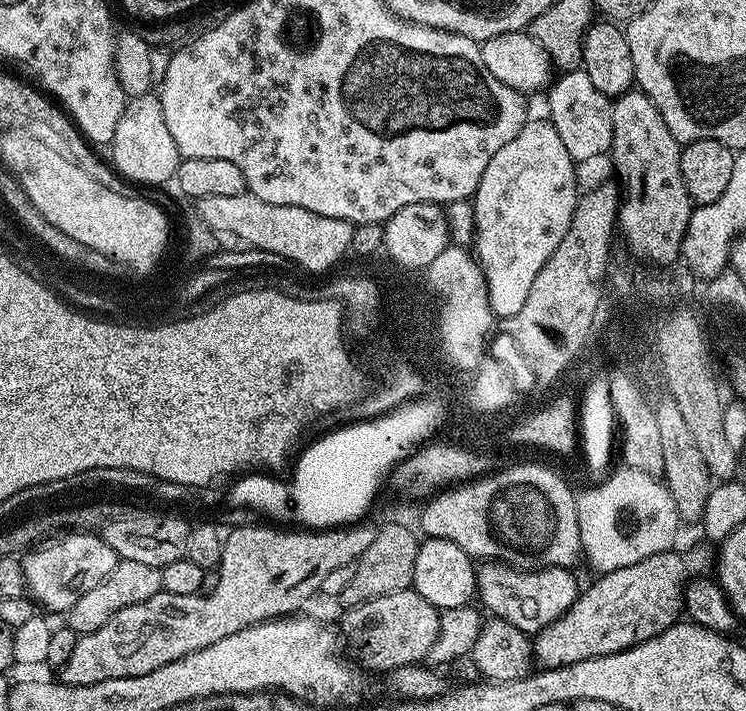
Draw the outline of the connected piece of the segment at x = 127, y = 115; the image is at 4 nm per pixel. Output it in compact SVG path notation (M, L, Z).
M159 95L134 96L125 103L122 118L118 118L118 126L114 130L110 151L110 160L116 172L132 184L164 184L175 177L182 157L166 127Z

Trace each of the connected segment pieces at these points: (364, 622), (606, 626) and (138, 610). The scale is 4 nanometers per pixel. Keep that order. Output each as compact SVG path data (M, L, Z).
M413 587L362 602L343 614L342 632L347 643L349 640L353 650L360 655L359 663L365 669L373 668L383 674L407 664L421 663L427 657L430 646L434 646L440 629L441 609L426 602L426 598L422 598L422 594L418 594Z
M688 548L685 552L671 550L656 553L632 566L622 566L613 572L597 575L589 588L585 587L576 597L574 606L562 614L550 626L537 633L533 639L533 659L540 668L557 668L582 662L586 658L598 658L606 654L618 654L627 648L638 646L658 634L662 634L681 619L684 608L684 589L689 580L700 578L713 567L714 552L708 548Z
M364 525L331 527L327 530L296 530L298 532L275 532L272 528L260 528L261 526L233 527L228 532L229 536L227 534L223 537L218 586L214 586L207 594L197 595L194 602L170 602L167 595L161 594L146 598L146 602L118 610L118 614L114 614L106 626L98 626L98 630L85 632L77 639L70 658L66 658L63 668L59 669L59 679L74 686L90 686L110 678L150 674L158 670L158 666L186 658L186 654L194 654L238 630L249 628L251 624L299 613L303 609L300 607L323 586L324 579L340 568L353 565L363 551L367 550L374 540L376 530Z

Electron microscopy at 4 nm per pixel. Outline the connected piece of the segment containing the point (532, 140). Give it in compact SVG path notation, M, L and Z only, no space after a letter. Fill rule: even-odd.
M547 118L529 119L522 131L490 158L490 166L486 166L486 174L482 174L482 182L472 200L476 219L474 255L484 272L488 304L497 317L507 318L522 310L526 294L530 294L530 286L534 286L534 278L538 278L538 270L546 266L566 234L578 199L576 168L570 154L566 154L562 138L558 138L558 130L554 130Z

